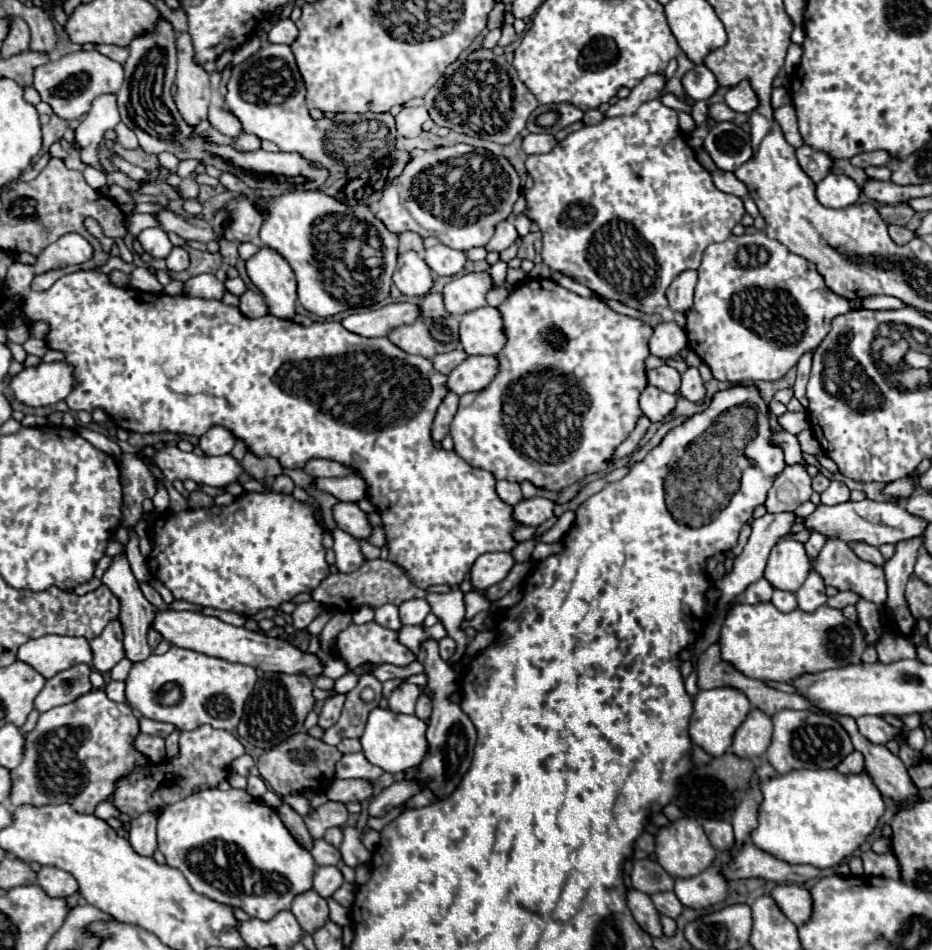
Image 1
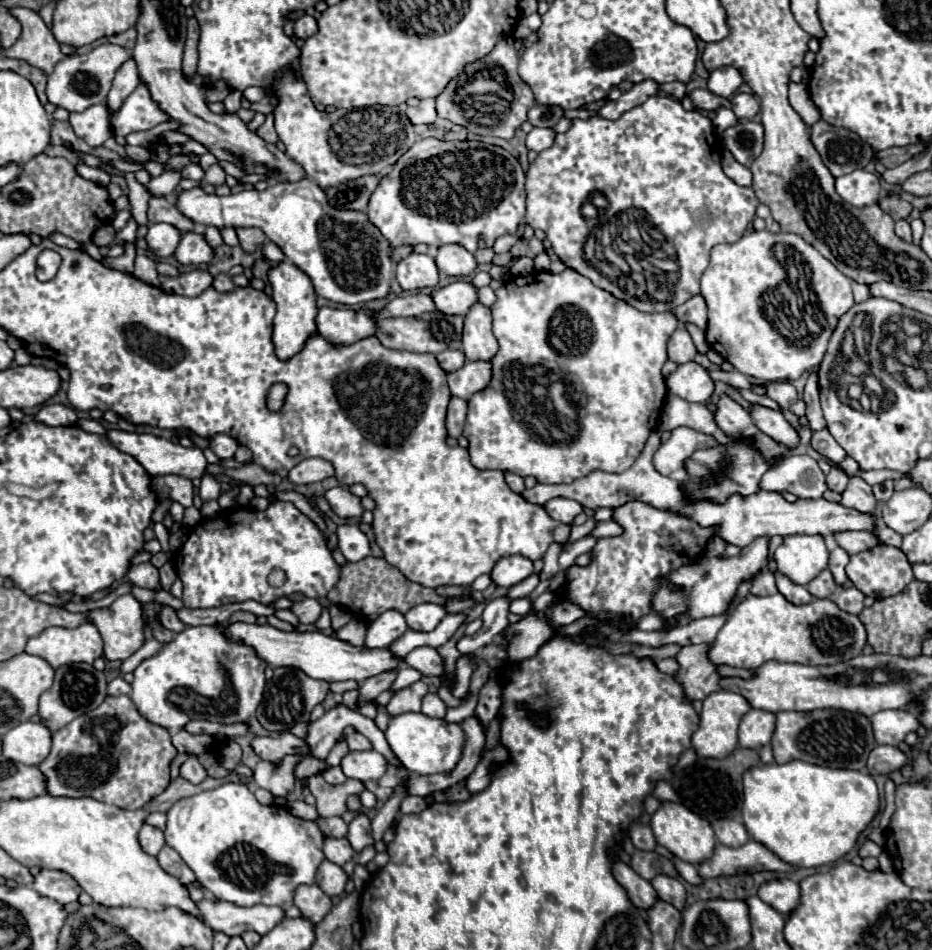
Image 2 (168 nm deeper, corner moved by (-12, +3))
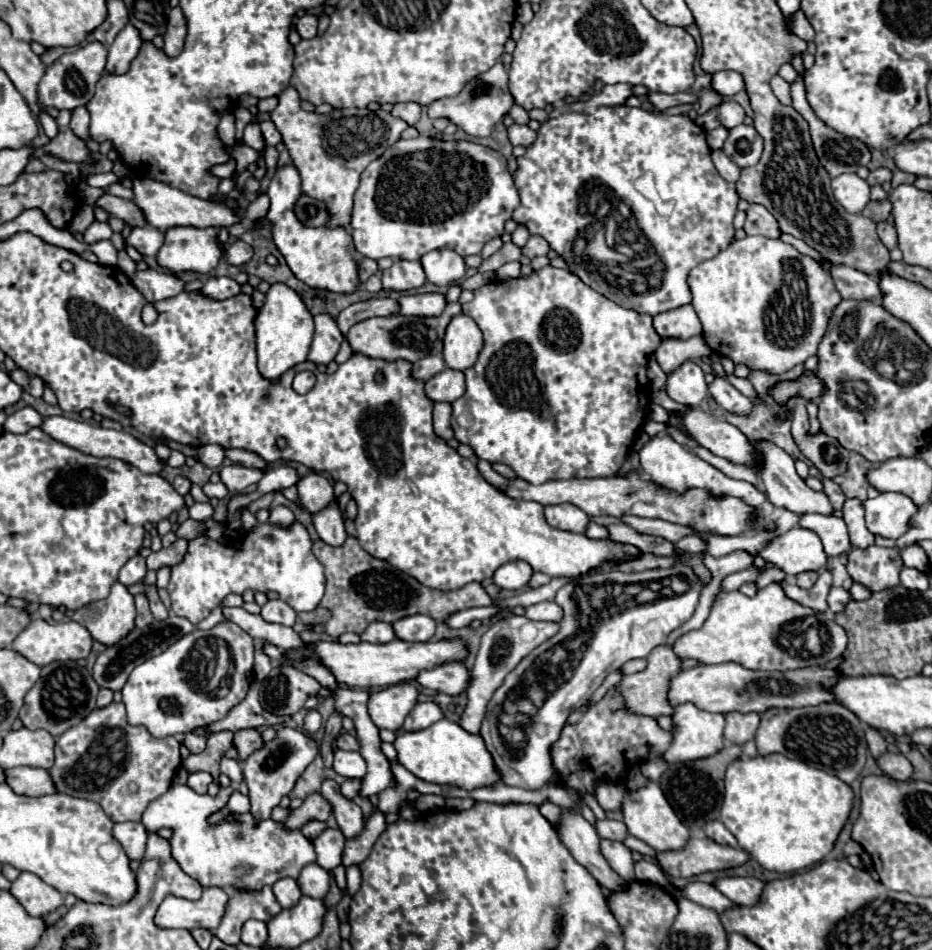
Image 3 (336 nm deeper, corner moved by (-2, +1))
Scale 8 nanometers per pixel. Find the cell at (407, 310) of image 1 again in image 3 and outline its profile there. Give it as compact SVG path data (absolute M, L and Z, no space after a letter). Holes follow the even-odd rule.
M326 313L316 315L314 323L316 323L316 331L314 331L314 341L308 359L312 359L316 365L328 365L330 361L334 361L336 353L340 351L344 335L336 319Z

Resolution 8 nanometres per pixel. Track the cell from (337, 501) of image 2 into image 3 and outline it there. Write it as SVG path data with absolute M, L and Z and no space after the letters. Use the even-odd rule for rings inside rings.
M310 473L308 477L300 479L300 483L298 483L298 495L300 495L302 505L310 513L318 513L318 511L326 509L330 503L336 501L334 487L328 483L326 477L322 477L318 473Z

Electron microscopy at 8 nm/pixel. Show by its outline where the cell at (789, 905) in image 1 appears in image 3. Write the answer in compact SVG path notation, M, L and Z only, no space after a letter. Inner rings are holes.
M724 877L716 881L718 891L744 907L754 907L756 903L760 903L764 885L766 883L756 877Z

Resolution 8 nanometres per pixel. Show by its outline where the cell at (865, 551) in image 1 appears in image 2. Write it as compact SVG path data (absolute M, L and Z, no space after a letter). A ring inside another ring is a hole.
M842 531L842 533L834 533L832 539L848 555L854 555L854 553L860 553L860 551L866 551L878 545L878 537L868 531Z

